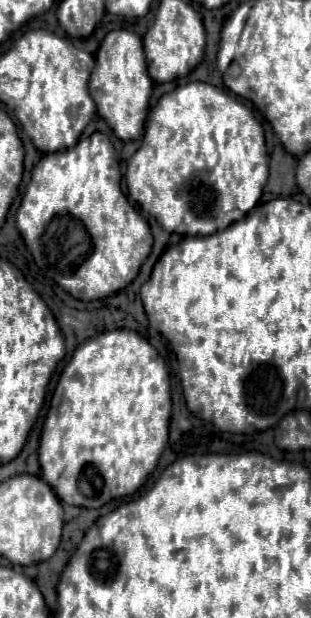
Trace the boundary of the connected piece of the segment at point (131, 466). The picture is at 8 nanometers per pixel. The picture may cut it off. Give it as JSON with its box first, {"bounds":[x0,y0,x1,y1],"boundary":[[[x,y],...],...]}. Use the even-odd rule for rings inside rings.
{"bounds":[39,330,171,508],"boundary":[[[113,330],[113,332],[105,332],[99,334],[95,338],[89,338],[87,342],[83,342],[71,362],[65,366],[65,370],[61,372],[59,384],[53,392],[51,398],[51,408],[47,414],[47,420],[43,424],[43,432],[41,432],[41,440],[39,440],[39,464],[41,464],[41,478],[55,490],[55,494],[61,498],[61,502],[71,504],[71,506],[81,506],[81,508],[101,508],[103,504],[107,504],[113,498],[121,498],[121,496],[129,496],[133,494],[145,480],[147,476],[155,470],[161,452],[167,444],[167,436],[169,436],[169,414],[171,414],[171,386],[169,386],[169,374],[167,374],[167,366],[163,362],[163,358],[157,354],[157,350],[145,340],[141,338],[137,332],[133,330]]]}

